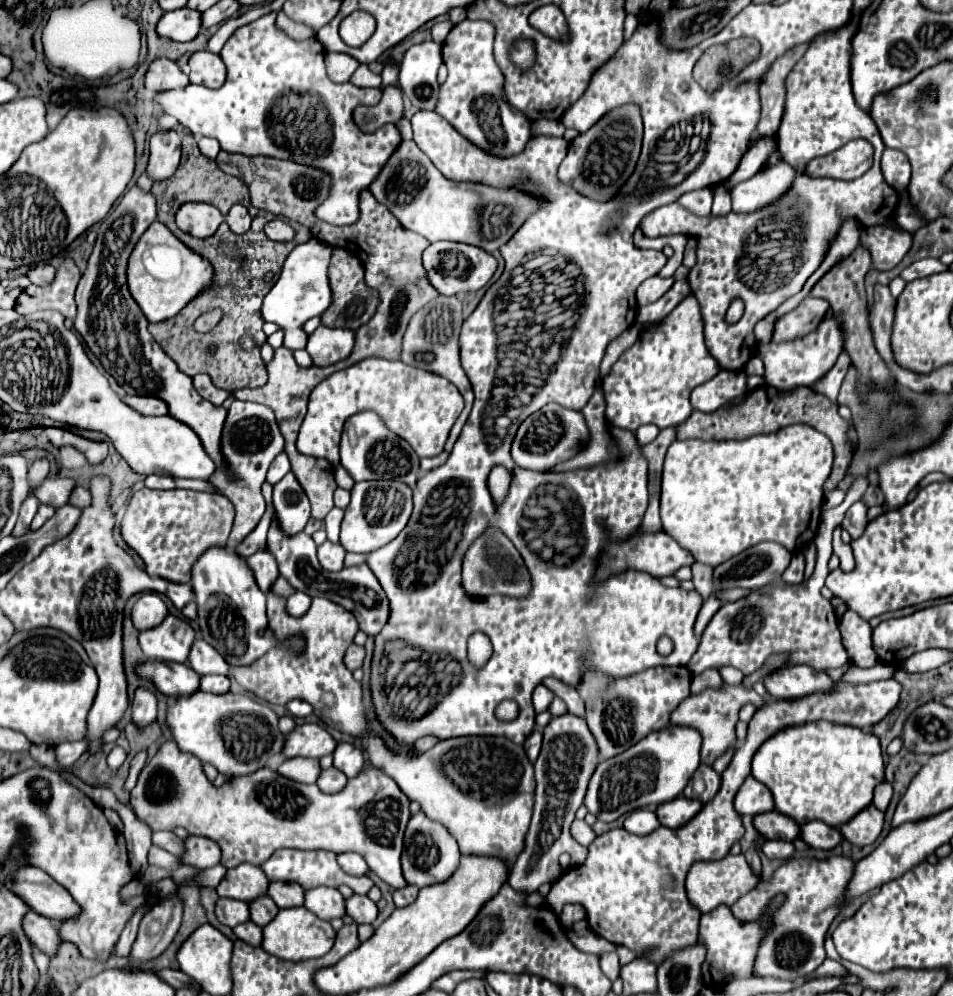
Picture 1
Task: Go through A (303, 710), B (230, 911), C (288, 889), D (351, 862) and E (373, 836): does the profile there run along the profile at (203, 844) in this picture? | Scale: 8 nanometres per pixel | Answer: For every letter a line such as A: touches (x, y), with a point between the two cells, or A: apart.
A: apart
B: apart
C: apart
D: apart
E: touches (211, 839)

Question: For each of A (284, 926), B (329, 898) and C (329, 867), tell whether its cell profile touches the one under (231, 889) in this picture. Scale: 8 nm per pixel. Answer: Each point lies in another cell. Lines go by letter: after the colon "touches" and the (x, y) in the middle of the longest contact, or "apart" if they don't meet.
A: apart
B: apart
C: touches (265, 874)

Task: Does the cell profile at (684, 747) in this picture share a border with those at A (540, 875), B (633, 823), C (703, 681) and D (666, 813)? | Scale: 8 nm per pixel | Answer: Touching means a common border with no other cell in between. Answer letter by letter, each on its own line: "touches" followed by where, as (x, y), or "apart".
A: touches (589, 782)
B: touches (637, 808)
C: apart
D: touches (669, 800)

